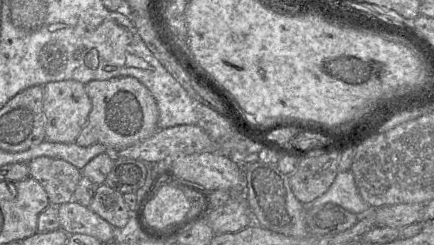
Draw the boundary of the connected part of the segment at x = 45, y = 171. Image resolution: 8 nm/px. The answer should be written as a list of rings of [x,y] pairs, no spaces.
[[[48,156],[34,158],[27,164],[30,177],[41,184],[51,205],[59,206],[73,200],[81,169],[63,159]]]

